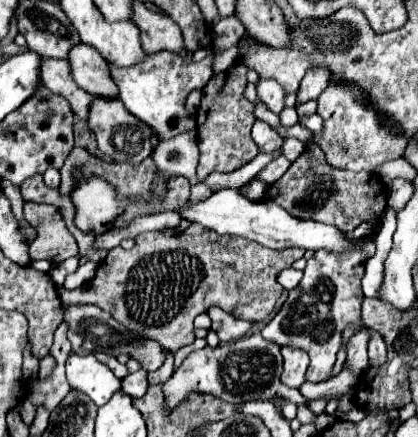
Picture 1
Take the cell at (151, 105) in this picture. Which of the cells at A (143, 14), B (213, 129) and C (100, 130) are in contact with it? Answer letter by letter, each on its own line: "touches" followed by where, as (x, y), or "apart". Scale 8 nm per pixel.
A: touches (162, 50)
B: touches (206, 83)
C: touches (135, 115)

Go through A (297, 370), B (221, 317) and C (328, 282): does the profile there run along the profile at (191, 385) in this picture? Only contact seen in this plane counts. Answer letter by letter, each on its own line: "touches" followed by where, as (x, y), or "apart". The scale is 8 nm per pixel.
A: touches (282, 371)
B: touches (233, 340)
C: touches (269, 340)

